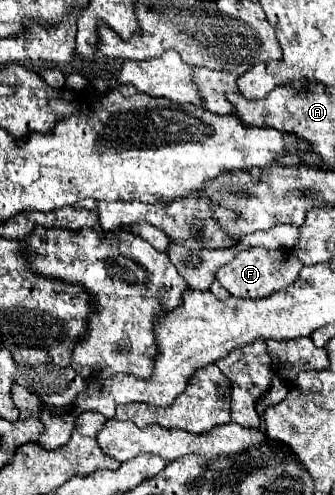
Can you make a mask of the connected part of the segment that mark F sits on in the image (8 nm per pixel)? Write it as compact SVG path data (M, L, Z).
M250 248L240 252L230 264L222 266L216 272L218 282L232 294L240 298L266 298L282 288L288 288L298 278L298 272L304 268L304 264L292 254L292 252L280 252L280 250L264 250L264 248Z

